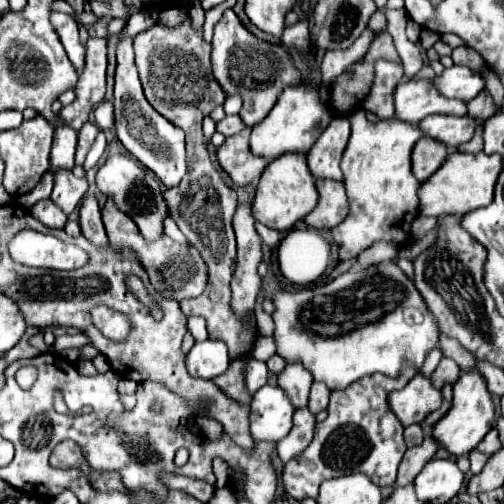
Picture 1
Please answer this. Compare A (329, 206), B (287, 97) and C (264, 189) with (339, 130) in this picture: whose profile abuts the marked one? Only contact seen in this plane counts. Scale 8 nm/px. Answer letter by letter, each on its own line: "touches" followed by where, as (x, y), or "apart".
A: touches (329, 178)
B: touches (320, 134)
C: touches (308, 168)

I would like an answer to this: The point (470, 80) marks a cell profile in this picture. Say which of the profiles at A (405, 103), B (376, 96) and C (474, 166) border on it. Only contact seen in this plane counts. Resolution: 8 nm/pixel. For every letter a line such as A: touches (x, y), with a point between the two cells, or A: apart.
A: touches (445, 95)
B: apart
C: apart

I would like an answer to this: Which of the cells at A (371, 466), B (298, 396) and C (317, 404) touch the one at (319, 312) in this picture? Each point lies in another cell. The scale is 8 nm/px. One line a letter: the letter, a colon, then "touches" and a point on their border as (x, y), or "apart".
A: touches (367, 375)
B: touches (304, 367)
C: touches (324, 383)

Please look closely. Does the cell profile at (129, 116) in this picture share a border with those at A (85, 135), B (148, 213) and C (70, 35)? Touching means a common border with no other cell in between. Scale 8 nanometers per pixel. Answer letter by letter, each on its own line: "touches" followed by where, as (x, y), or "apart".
A: apart
B: touches (148, 168)
C: apart

